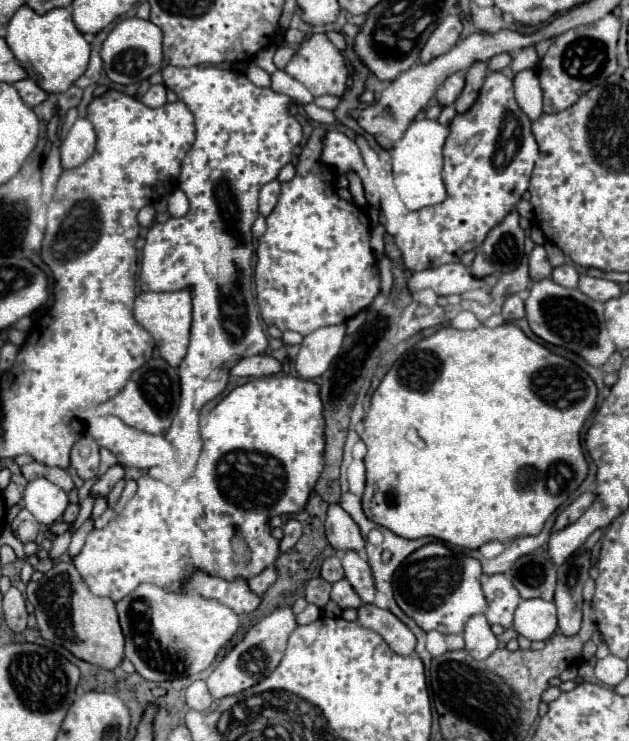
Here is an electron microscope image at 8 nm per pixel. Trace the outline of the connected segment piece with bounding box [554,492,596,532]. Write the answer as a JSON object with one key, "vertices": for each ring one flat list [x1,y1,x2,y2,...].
{"vertices":[[584,492,584,494,580,494,570,506,566,506,566,508,558,514,556,524,554,524,554,532,566,528,566,526,572,524,572,522,576,522,576,520,592,506,594,500,596,500,596,494,594,494,594,492]]}

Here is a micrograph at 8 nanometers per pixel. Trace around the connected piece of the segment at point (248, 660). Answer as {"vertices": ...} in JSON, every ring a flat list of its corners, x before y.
{"vertices":[[288,606,276,608,272,614,262,618,258,624,254,624,246,632,246,636,222,658,222,662,206,678,206,684,208,684,212,698,224,698,224,696,240,694,240,692,252,688,254,684,258,684,260,680,264,680,266,676,270,676,276,670,276,666,280,664,280,660,286,652,288,636,296,626,298,624,296,624,294,612]]}

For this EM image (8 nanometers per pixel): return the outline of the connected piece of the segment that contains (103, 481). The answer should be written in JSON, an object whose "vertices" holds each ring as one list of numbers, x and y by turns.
{"vertices":[[116,464,116,466,112,466,106,474,102,474,102,476,96,480,96,484,92,486,90,494,92,494,94,498,98,498,98,496,108,496,110,490,112,490,112,486,114,486,120,478,124,478,124,468,122,468,120,464]]}

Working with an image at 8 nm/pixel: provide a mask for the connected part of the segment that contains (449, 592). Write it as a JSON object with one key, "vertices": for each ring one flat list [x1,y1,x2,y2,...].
{"vertices":[[430,542,426,546,422,546,420,550,412,552,396,570,394,574,394,598,398,602,398,606,402,608,402,612,406,616,410,616,422,630,438,630,442,634,462,634,464,632,464,624,470,616,474,614,486,614,488,604,486,598,482,594,480,588,480,576,482,576,482,566,476,558,458,552,446,544,440,542]]}

